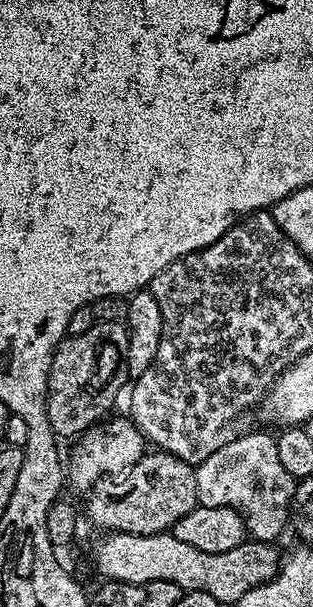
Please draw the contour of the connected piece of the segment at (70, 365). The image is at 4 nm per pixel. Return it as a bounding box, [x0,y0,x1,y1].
[48,322,130,437]

